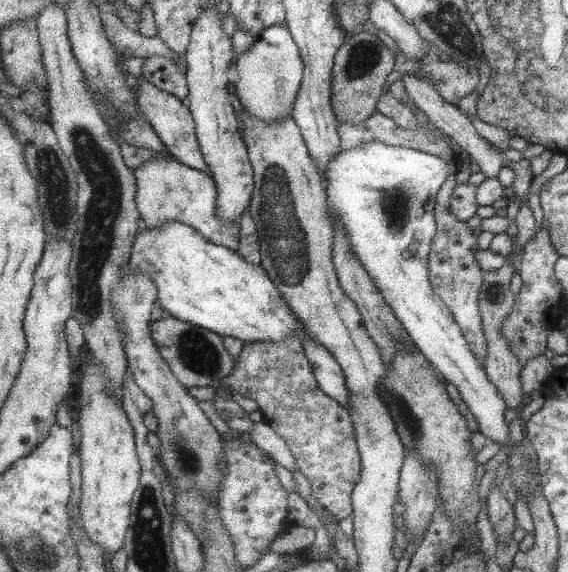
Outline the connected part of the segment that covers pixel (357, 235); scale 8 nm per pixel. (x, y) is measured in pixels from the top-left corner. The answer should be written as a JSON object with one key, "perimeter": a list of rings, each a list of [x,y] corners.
{"perimeter":[[[373,141],[368,145],[362,145],[361,147],[355,147],[354,149],[347,149],[346,151],[339,151],[337,154],[333,154],[325,166],[325,179],[323,185],[326,191],[326,203],[327,203],[327,217],[330,218],[332,225],[337,221],[337,225],[341,225],[347,241],[349,241],[349,247],[351,247],[351,253],[357,257],[357,261],[361,263],[361,267],[366,269],[367,275],[369,275],[371,281],[374,282],[374,287],[379,289],[383,301],[390,307],[394,316],[402,324],[403,329],[407,332],[407,335],[412,339],[413,345],[416,349],[426,358],[426,361],[435,367],[439,371],[439,374],[445,378],[445,381],[451,383],[457,389],[460,398],[466,405],[467,409],[473,415],[476,423],[477,430],[479,433],[485,436],[487,444],[490,442],[499,443],[499,447],[502,446],[504,453],[508,457],[508,461],[505,461],[502,465],[503,479],[505,480],[505,486],[510,483],[516,490],[517,499],[522,499],[522,502],[526,504],[526,501],[532,497],[532,491],[534,491],[534,483],[537,482],[537,478],[533,476],[533,471],[525,469],[525,459],[521,459],[521,449],[517,447],[517,443],[511,441],[508,433],[508,424],[504,421],[504,411],[507,408],[506,402],[503,401],[499,389],[495,389],[495,385],[491,383],[490,379],[486,376],[486,372],[483,369],[483,365],[479,365],[479,361],[474,357],[473,351],[470,346],[467,345],[466,338],[463,337],[458,324],[454,321],[453,315],[451,315],[449,307],[442,301],[437,294],[434,293],[433,287],[430,285],[429,277],[427,277],[427,255],[430,253],[431,239],[435,235],[435,219],[434,219],[434,207],[435,207],[435,196],[439,193],[439,188],[442,187],[443,182],[447,179],[447,176],[457,173],[461,166],[461,159],[456,161],[445,161],[440,157],[435,157],[433,154],[422,153],[421,150],[406,149],[406,147],[391,147],[386,143],[380,143],[379,141]]]}

